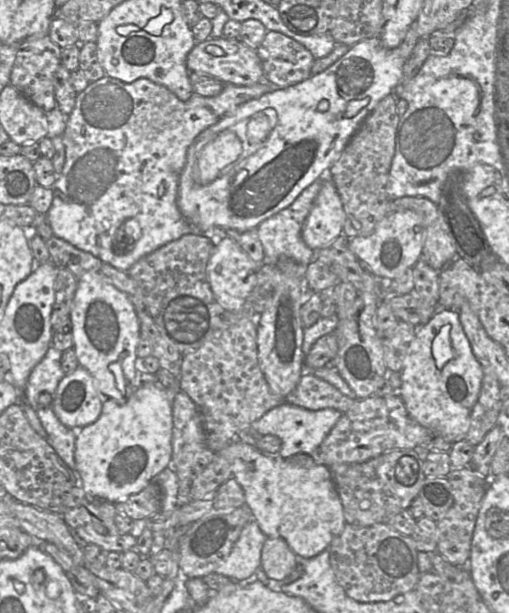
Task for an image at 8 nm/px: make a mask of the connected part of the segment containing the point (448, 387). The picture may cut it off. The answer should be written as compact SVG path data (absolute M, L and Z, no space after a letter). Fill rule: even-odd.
M440 308L426 323L416 327L416 335L408 347L403 362L403 383L398 394L404 401L409 415L415 421L453 444L465 439L469 431L471 412L481 392L483 368L473 354L458 311Z

